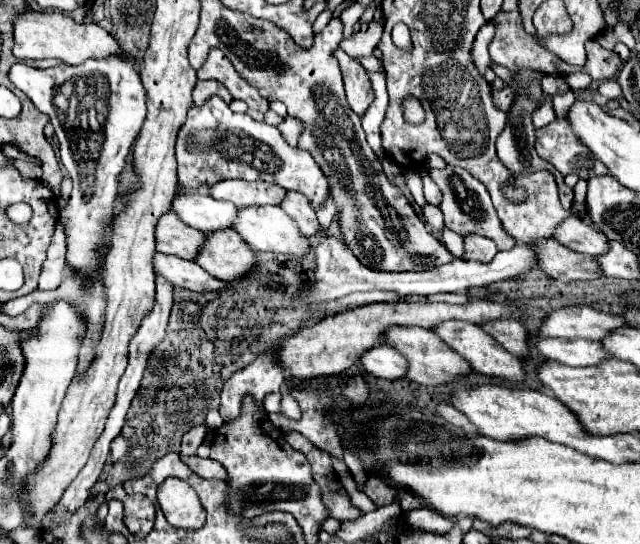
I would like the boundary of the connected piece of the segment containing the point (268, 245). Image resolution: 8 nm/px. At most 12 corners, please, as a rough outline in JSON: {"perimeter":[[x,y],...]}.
{"perimeter":[[279,206],[239,210],[253,250],[303,258],[311,248]]}

